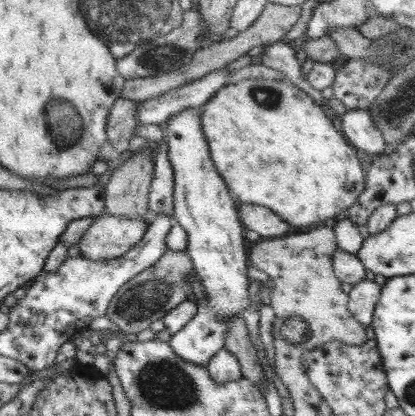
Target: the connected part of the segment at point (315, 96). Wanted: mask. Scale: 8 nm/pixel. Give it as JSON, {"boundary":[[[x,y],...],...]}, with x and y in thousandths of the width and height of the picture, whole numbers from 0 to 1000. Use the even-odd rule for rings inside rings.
{"boundary":[[[684,99],[643,106],[636,115],[636,130],[624,135],[627,154],[634,154],[667,175],[677,173],[687,188],[706,197],[728,221],[735,221],[759,248],[776,252],[788,248],[778,236],[776,221],[759,216],[733,183],[728,156],[713,139],[716,111],[696,108]]]}

